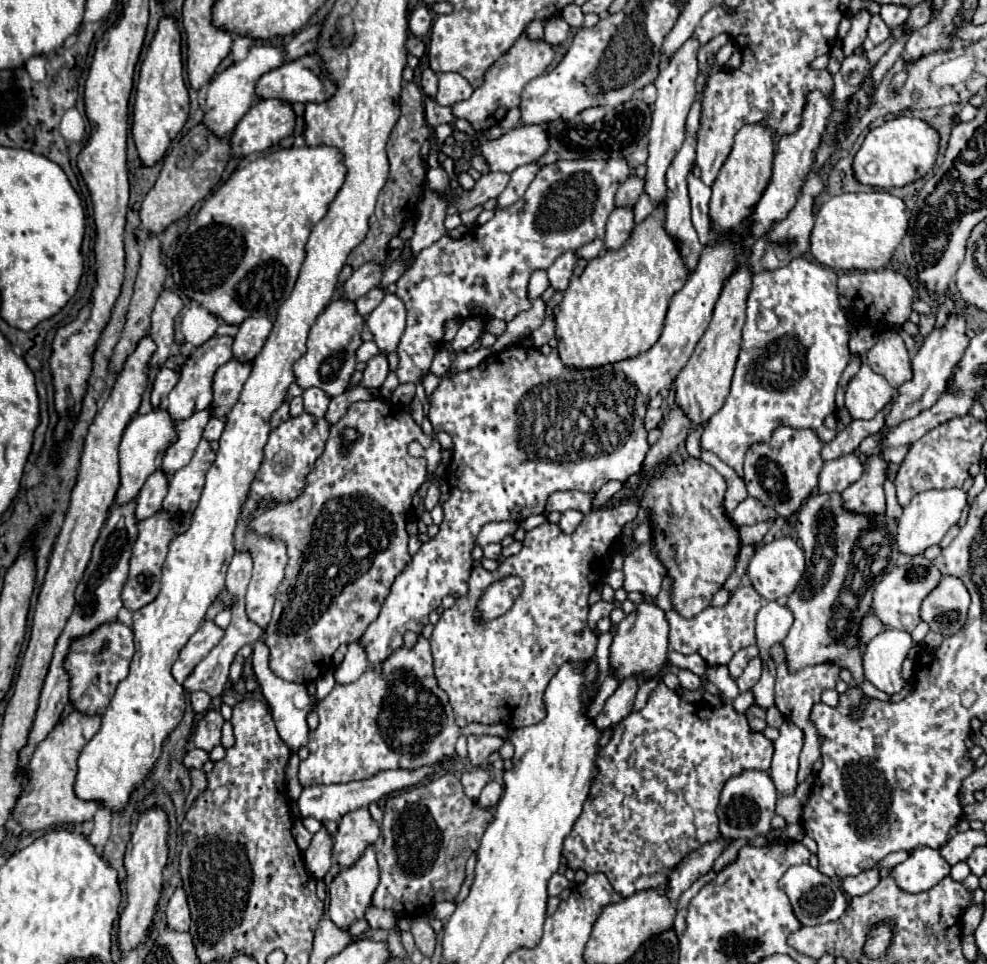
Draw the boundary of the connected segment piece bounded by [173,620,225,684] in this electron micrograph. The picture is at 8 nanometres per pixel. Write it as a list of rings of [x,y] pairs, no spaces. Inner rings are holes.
[[[203,620],[199,630],[189,638],[187,646],[181,650],[177,662],[173,664],[173,676],[179,684],[193,672],[193,668],[213,650],[213,646],[223,638],[223,630],[213,620]]]

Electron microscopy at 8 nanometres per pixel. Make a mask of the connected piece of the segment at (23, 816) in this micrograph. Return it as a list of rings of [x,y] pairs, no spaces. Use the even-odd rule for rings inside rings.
[[[71,712],[69,716],[61,718],[59,724],[49,732],[49,736],[35,748],[31,760],[29,760],[29,770],[27,776],[29,780],[25,782],[25,792],[21,794],[17,808],[13,812],[13,818],[23,826],[23,834],[29,834],[33,830],[41,830],[41,828],[49,828],[49,826],[57,826],[57,824],[81,824],[87,820],[93,820],[95,812],[99,810],[99,800],[81,800],[75,792],[73,792],[73,784],[77,778],[77,760],[79,760],[79,752],[83,750],[83,746],[97,734],[101,726],[101,714],[93,714],[87,716],[85,712]]]

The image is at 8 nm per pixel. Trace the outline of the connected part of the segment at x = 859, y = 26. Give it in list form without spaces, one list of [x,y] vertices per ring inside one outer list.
[[[865,10],[859,12],[859,14],[855,14],[855,16],[851,18],[851,30],[849,30],[849,34],[845,36],[845,40],[843,40],[843,52],[845,52],[845,56],[849,56],[849,54],[853,54],[855,50],[861,48],[865,36],[867,36],[869,18],[871,18],[871,14],[865,12]]]

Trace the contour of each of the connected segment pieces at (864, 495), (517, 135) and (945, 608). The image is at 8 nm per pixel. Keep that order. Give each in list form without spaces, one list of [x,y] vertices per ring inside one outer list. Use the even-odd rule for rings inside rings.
[[[869,456],[865,460],[863,476],[841,492],[845,508],[865,514],[885,512],[883,484],[887,478],[887,468],[889,468],[887,460],[881,460],[881,456]]]
[[[519,126],[499,140],[483,142],[481,152],[493,172],[511,174],[519,166],[537,162],[549,150],[549,136],[543,126]]]
[[[943,576],[939,586],[923,600],[921,620],[943,636],[957,634],[965,626],[969,592],[955,576]]]

